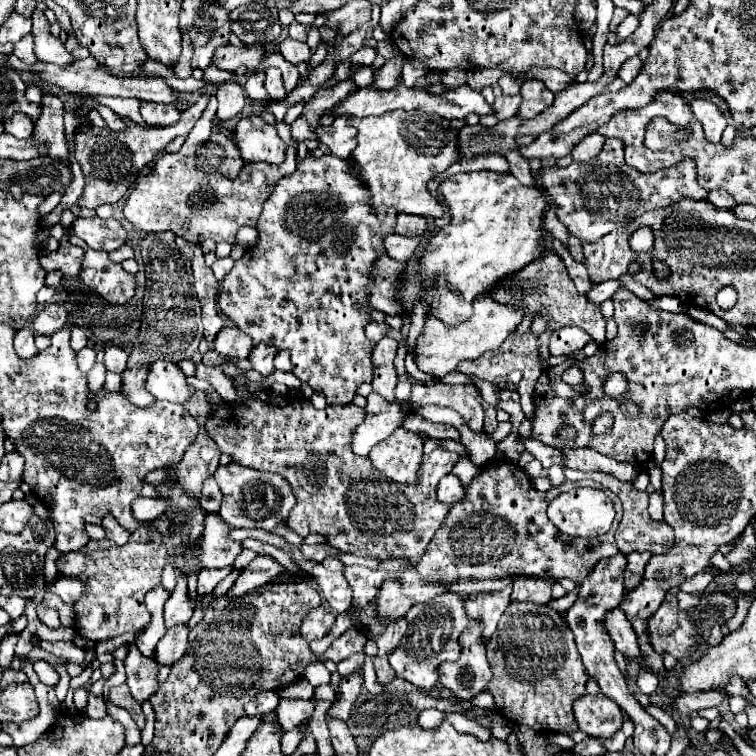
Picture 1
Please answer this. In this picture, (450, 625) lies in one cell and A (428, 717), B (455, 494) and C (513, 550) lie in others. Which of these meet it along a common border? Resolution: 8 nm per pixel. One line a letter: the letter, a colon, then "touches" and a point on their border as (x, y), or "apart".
A: apart
B: apart
C: touches (426, 601)

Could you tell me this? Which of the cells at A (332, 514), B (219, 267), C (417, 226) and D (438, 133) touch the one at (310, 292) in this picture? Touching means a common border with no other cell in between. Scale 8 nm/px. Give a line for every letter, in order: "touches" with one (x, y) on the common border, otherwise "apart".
A: touches (339, 404)
B: touches (227, 273)
C: touches (395, 222)
D: touches (369, 190)

